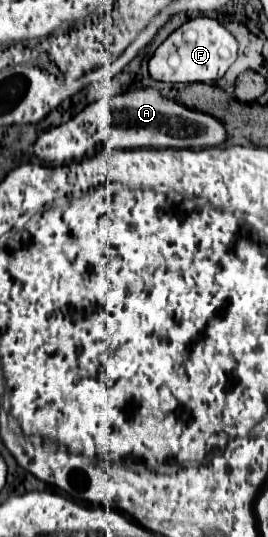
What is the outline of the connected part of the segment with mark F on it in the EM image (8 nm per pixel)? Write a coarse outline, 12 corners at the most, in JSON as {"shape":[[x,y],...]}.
{"shape":[[206,16],[188,20],[154,52],[160,82],[214,82],[238,42]]}

